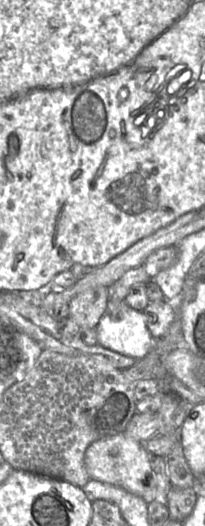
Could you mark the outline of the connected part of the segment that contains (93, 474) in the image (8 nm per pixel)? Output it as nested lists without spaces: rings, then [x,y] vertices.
[[[125,432],[91,443],[85,451],[84,463],[90,479],[120,487],[142,498],[147,504],[156,500],[151,455],[145,449],[144,443],[136,441]]]

